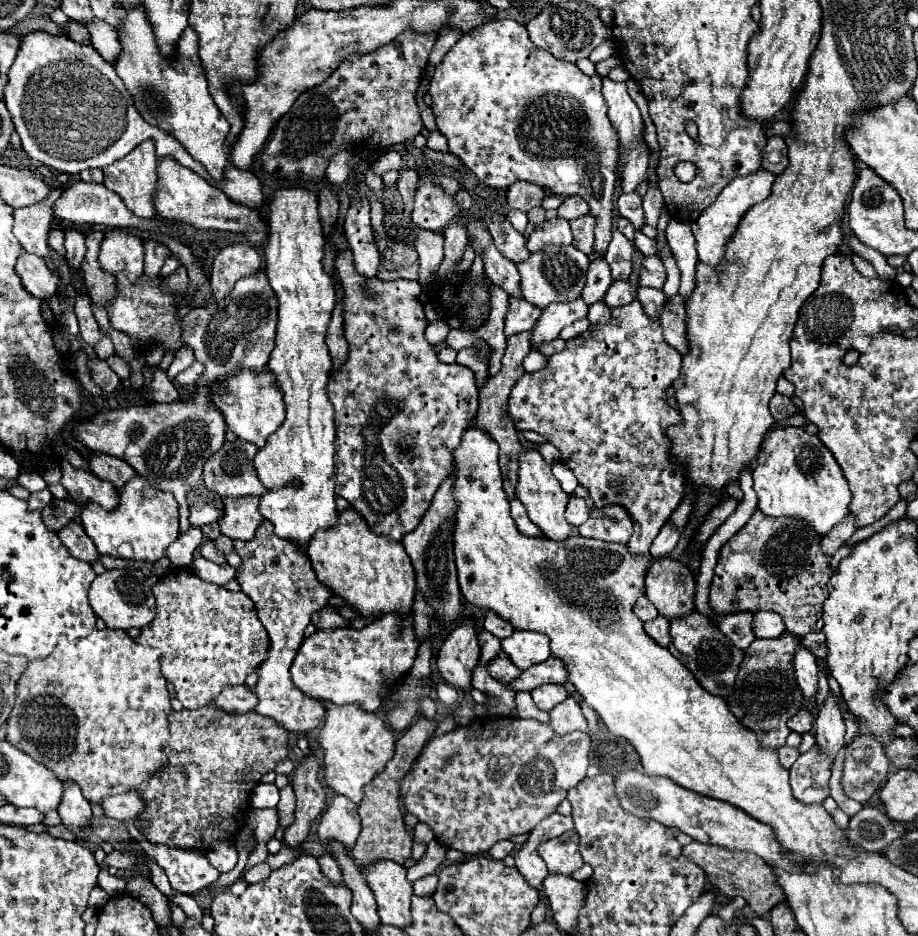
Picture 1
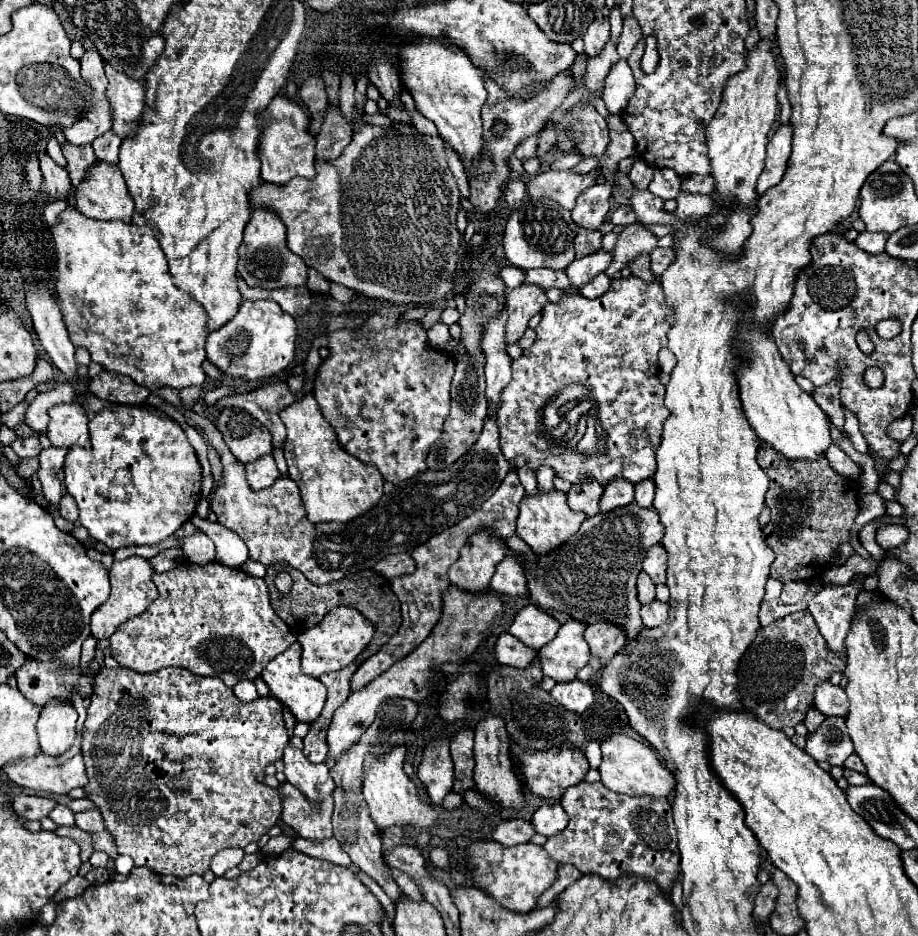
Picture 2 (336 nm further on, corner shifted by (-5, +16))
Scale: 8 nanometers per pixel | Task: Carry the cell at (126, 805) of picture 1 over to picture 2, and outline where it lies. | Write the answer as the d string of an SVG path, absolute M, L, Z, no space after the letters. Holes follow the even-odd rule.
M41 754L35 760L7 764L5 774L19 786L53 794L69 794L73 788L83 788L87 784L87 772L81 754L73 756L65 764L59 764L57 758Z

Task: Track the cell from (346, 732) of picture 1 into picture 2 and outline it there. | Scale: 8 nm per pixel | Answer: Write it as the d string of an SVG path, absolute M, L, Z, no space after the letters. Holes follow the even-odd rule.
M393 746L389 752L377 756L377 754L367 754L363 762L363 796L369 806L369 814L377 828L385 830L389 826L421 826L427 828L437 820L437 812L431 804L423 802L419 798L419 792L415 784L407 778L403 772L405 766L405 756L407 748L405 746Z

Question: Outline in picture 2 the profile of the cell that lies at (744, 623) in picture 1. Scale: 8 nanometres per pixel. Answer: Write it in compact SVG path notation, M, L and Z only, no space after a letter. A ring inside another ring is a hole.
M769 578L769 580L767 580L767 586L765 586L765 600L775 600L775 598L779 598L781 590L783 590L783 582L777 580L777 578Z

